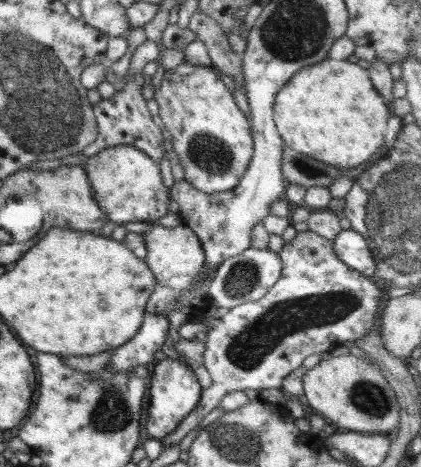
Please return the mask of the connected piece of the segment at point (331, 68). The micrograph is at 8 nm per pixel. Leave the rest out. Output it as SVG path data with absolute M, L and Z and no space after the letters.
M326 58L318 64L302 68L274 97L274 122L285 147L314 160L347 169L365 164L384 142L391 110L374 89L369 73L348 60Z

